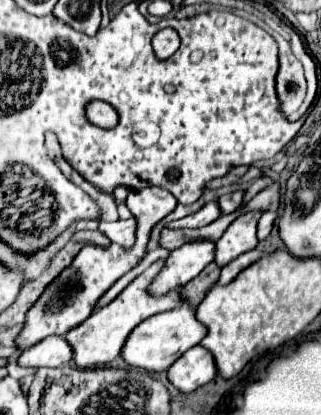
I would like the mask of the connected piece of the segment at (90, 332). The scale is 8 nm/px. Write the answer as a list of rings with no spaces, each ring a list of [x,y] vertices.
[[[164,259],[154,261],[112,303],[108,303],[106,307],[100,307],[98,311],[94,311],[80,327],[76,327],[76,331],[68,333],[66,341],[74,349],[74,361],[76,361],[78,369],[96,369],[96,367],[102,367],[102,365],[114,361],[120,355],[120,347],[124,345],[124,339],[128,337],[128,333],[138,323],[142,323],[144,319],[148,319],[156,313],[162,313],[162,311],[168,311],[168,309],[174,309],[174,307],[182,305],[178,293],[168,293],[166,297],[152,297],[152,295],[146,293],[148,283],[160,273],[162,265],[164,265]]]

